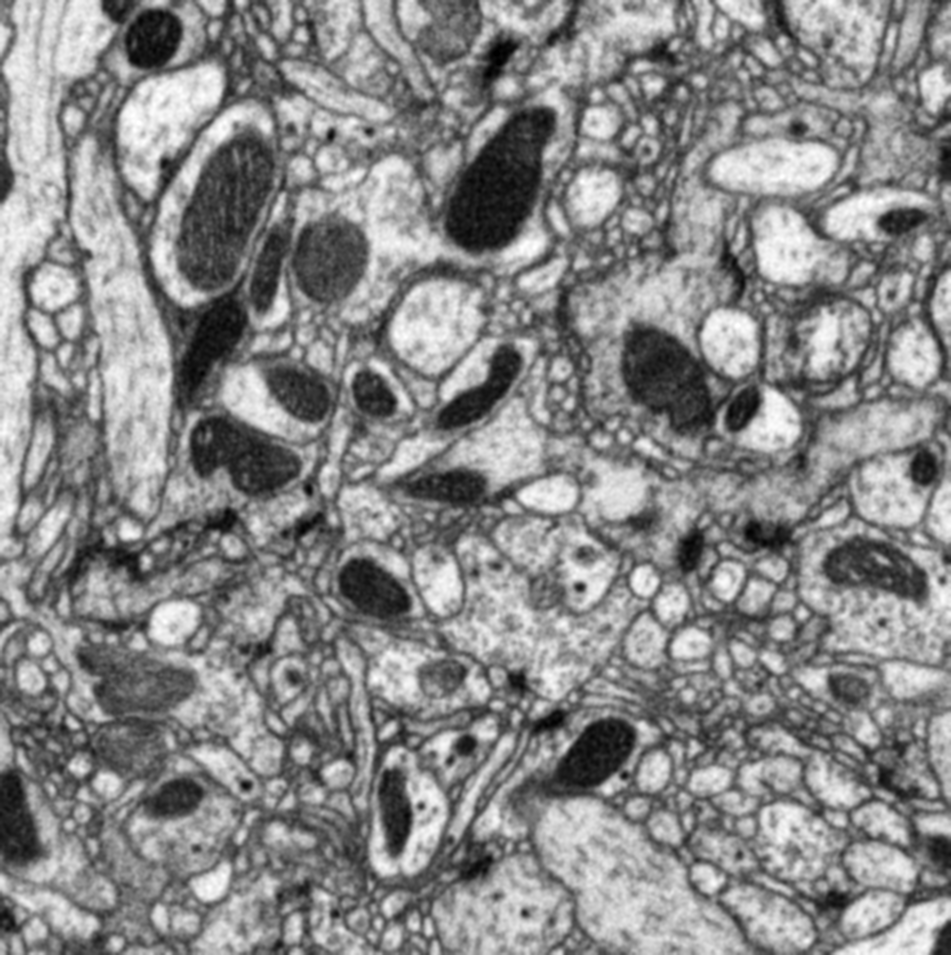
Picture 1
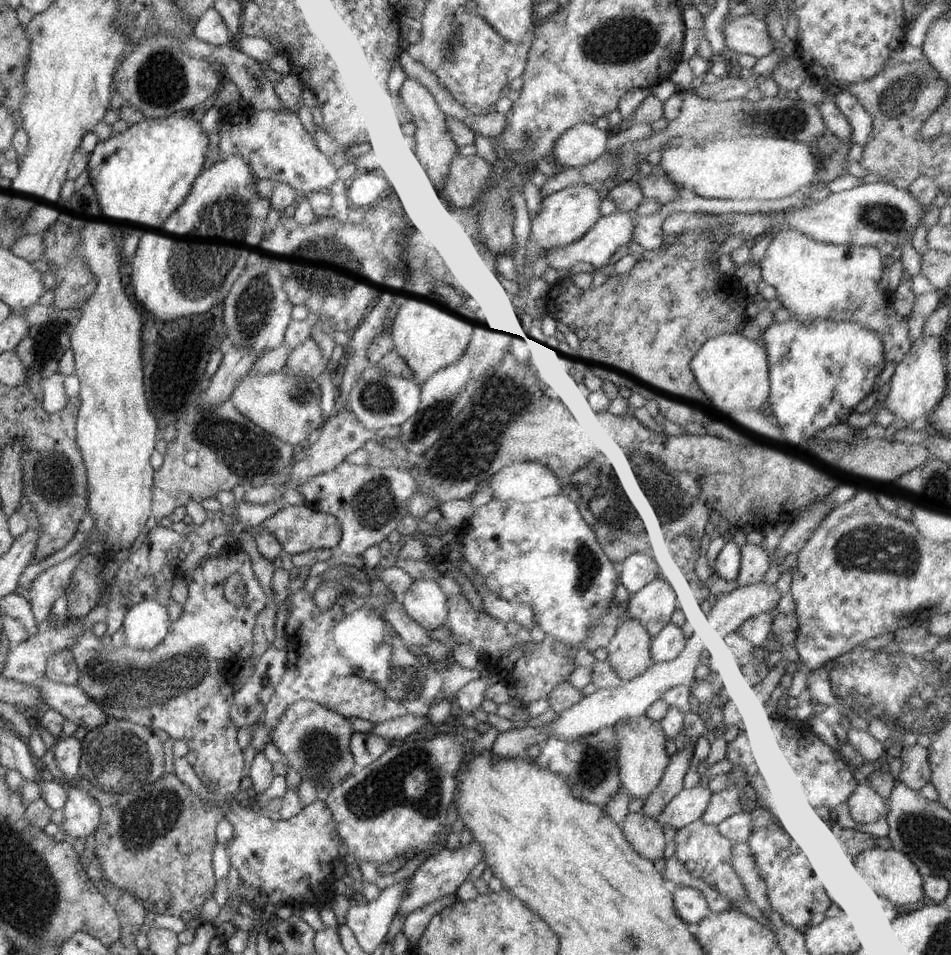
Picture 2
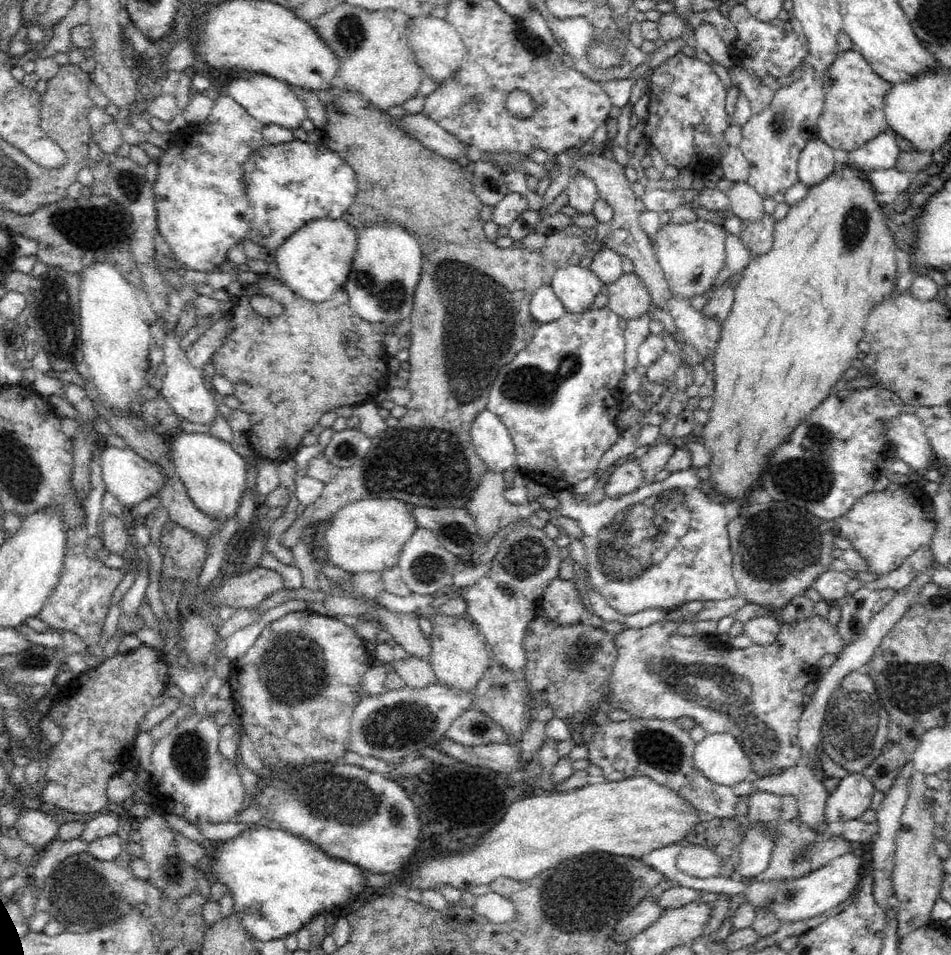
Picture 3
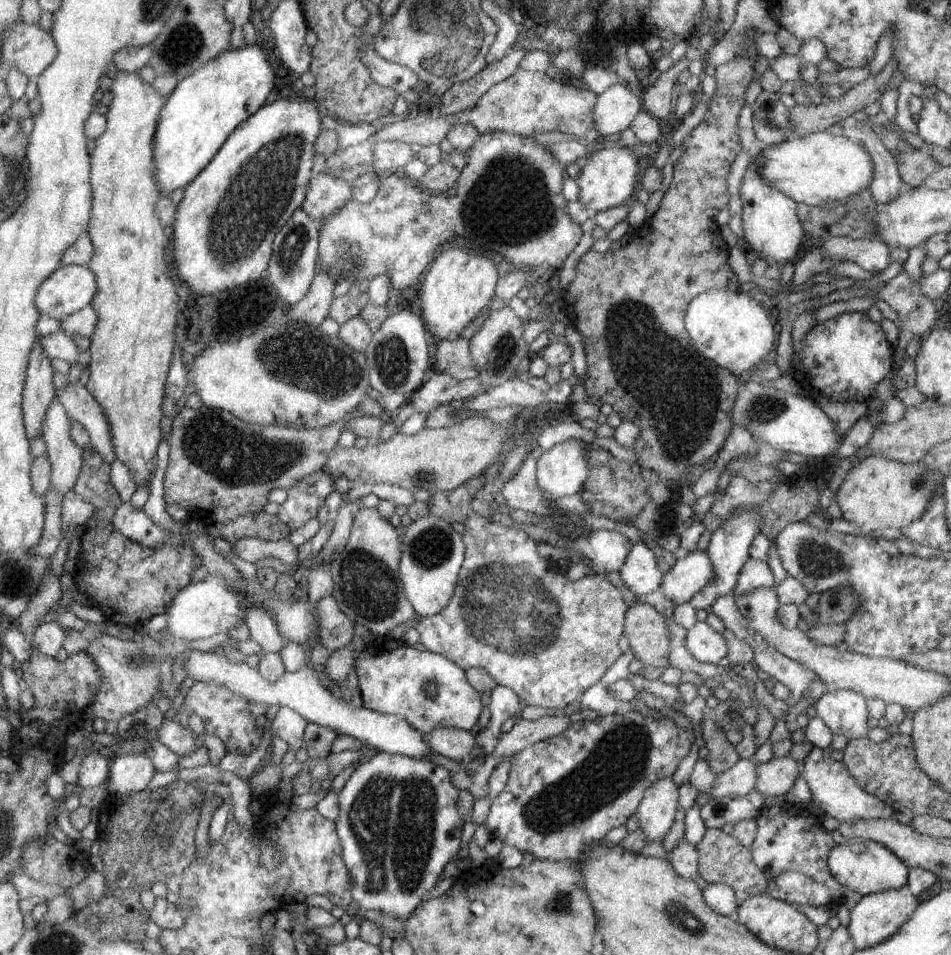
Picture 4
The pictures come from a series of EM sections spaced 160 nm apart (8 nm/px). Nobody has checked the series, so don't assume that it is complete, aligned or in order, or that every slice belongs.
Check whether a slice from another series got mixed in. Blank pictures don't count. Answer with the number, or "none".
none

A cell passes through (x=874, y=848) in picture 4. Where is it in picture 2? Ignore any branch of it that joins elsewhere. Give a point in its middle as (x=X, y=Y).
(x=888, y=872)

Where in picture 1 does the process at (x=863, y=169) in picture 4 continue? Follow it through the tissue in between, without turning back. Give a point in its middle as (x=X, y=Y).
(x=767, y=168)

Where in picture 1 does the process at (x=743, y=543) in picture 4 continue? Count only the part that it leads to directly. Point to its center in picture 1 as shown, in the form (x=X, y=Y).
(x=727, y=581)

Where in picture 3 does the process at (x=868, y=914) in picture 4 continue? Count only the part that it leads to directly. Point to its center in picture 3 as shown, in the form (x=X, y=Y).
(x=771, y=141)

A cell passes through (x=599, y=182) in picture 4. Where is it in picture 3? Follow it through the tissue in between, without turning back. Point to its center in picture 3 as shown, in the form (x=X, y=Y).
(x=215, y=475)

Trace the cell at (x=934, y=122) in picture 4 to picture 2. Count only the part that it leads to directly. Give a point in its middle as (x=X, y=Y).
(x=950, y=49)

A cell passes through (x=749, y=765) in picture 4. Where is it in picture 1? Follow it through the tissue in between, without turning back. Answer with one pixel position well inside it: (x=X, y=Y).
(x=706, y=781)

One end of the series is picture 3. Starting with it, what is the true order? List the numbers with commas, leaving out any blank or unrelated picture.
3, 2, 1, 4

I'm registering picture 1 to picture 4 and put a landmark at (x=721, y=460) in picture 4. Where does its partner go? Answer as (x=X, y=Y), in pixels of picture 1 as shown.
(x=724, y=461)

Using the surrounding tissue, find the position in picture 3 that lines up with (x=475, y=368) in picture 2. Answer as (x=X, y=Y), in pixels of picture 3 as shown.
(x=374, y=495)

